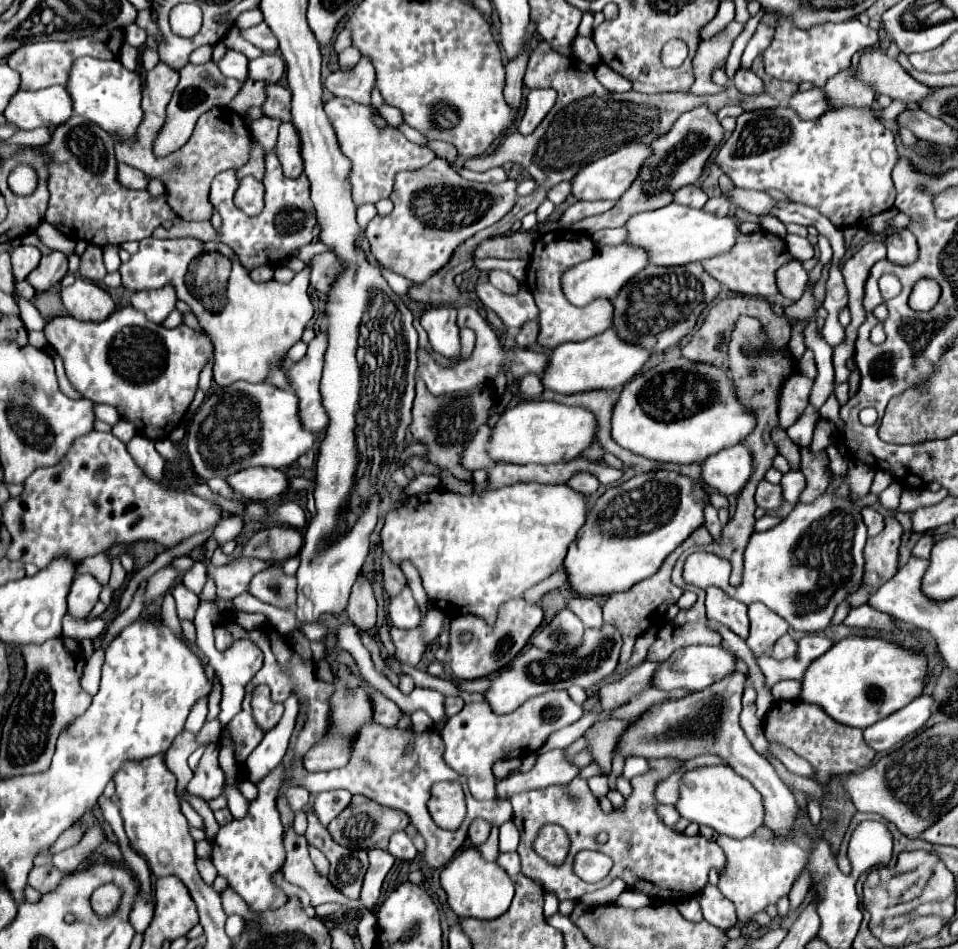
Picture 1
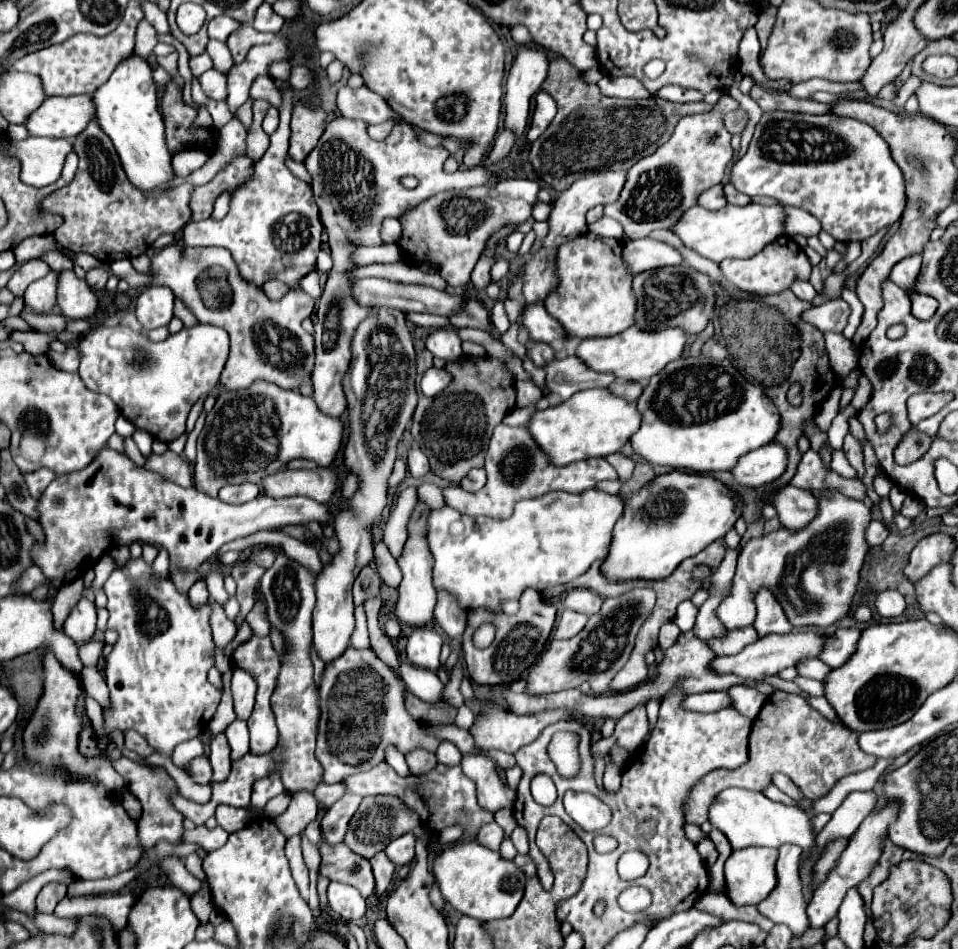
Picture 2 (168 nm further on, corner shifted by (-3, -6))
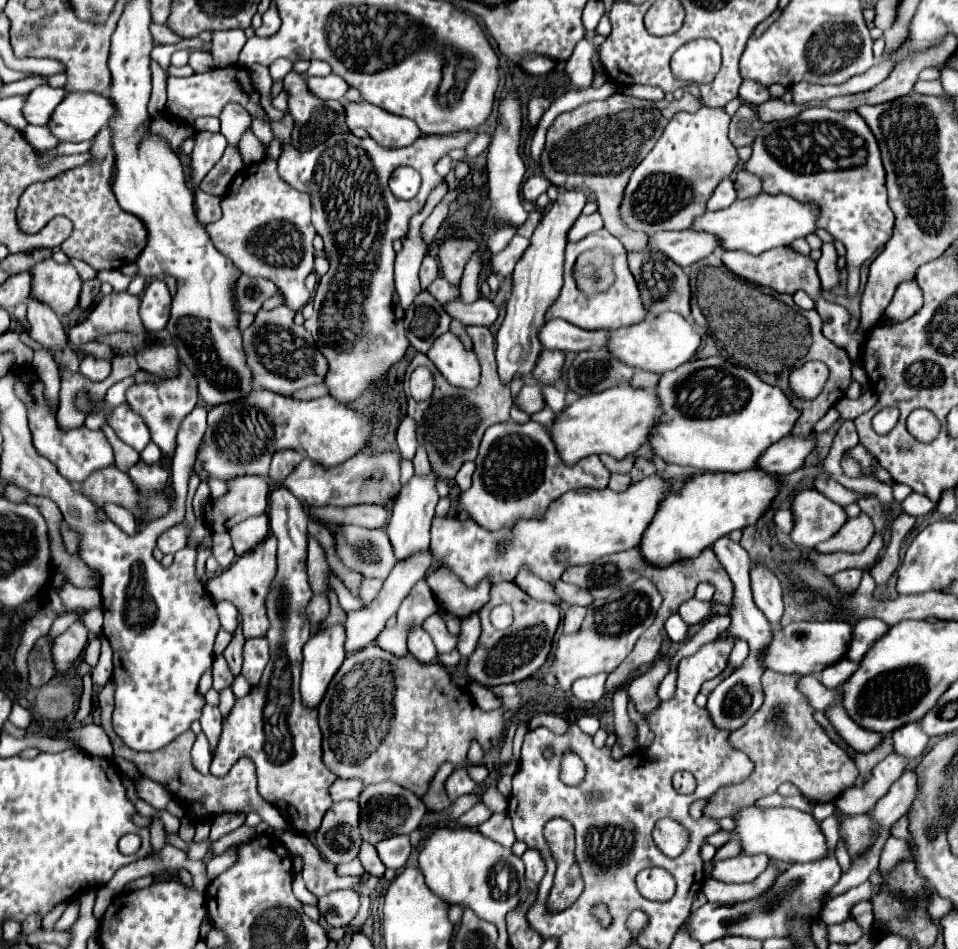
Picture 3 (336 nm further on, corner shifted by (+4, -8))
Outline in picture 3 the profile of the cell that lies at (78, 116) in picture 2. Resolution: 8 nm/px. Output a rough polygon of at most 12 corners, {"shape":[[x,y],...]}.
{"shape":[[68,93],[48,123],[60,141],[92,141],[114,115],[98,93]]}

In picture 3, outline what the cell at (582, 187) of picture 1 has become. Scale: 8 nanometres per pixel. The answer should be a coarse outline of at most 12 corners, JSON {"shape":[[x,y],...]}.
{"shape":[[562,189],[518,261],[496,335],[510,385],[538,363],[562,289],[566,233],[586,205]]}

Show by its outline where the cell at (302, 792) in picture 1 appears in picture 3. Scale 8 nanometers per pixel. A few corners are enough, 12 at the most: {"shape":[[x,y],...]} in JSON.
{"shape":[[338,779],[330,787],[334,801],[358,799],[362,779]]}

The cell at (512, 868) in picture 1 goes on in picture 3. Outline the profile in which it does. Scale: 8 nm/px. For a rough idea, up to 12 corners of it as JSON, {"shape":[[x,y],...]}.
{"shape":[[528,849],[522,855],[526,879],[538,885],[546,863],[540,851]]}

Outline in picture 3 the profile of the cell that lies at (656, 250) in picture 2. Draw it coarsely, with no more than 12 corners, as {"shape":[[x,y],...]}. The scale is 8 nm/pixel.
{"shape":[[660,231],[652,249],[688,267],[720,249],[706,231]]}

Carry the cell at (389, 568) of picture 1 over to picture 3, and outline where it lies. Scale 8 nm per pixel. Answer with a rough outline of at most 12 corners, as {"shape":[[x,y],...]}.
{"shape":[[340,525],[334,549],[362,577],[386,579],[396,555],[384,529]]}

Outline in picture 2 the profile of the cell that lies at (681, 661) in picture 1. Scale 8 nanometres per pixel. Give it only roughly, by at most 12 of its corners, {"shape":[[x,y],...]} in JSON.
{"shape":[[765,635],[711,671],[763,679],[817,657],[827,635]]}

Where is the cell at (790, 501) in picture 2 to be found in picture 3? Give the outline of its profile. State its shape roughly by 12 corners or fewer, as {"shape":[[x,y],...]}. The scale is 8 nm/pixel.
{"shape":[[814,489],[794,497],[790,537],[802,549],[836,535],[848,521]]}

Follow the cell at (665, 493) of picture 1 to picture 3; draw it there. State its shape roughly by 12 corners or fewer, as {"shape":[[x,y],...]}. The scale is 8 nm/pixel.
{"shape":[[764,469],[674,481],[642,537],[658,567],[696,557],[770,509]]}

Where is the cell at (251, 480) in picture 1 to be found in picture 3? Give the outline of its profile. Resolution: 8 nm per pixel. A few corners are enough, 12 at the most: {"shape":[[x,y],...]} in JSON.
{"shape":[[398,451],[336,467],[304,459],[284,481],[310,507],[388,505]]}

